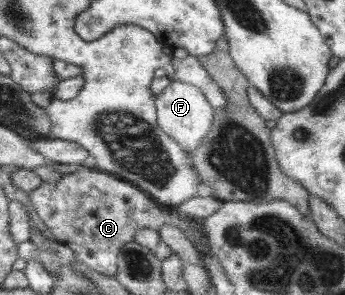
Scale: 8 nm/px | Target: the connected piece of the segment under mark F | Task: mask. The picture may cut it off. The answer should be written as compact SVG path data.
M170 81L170 84L155 97L155 107L157 110L157 123L160 129L172 138L182 151L189 154L200 147L200 143L206 139L206 134L210 132L215 109L210 106L204 93L193 84L182 81Z

